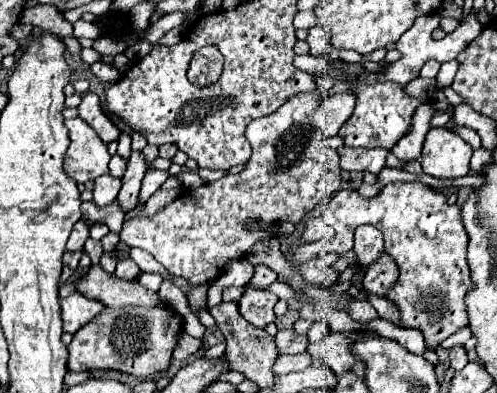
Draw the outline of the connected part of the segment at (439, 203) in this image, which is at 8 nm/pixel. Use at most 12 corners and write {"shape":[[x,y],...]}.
{"shape":[[419,181],[329,201],[331,243],[371,223],[401,271],[387,299],[429,349],[467,327],[461,209]]}

